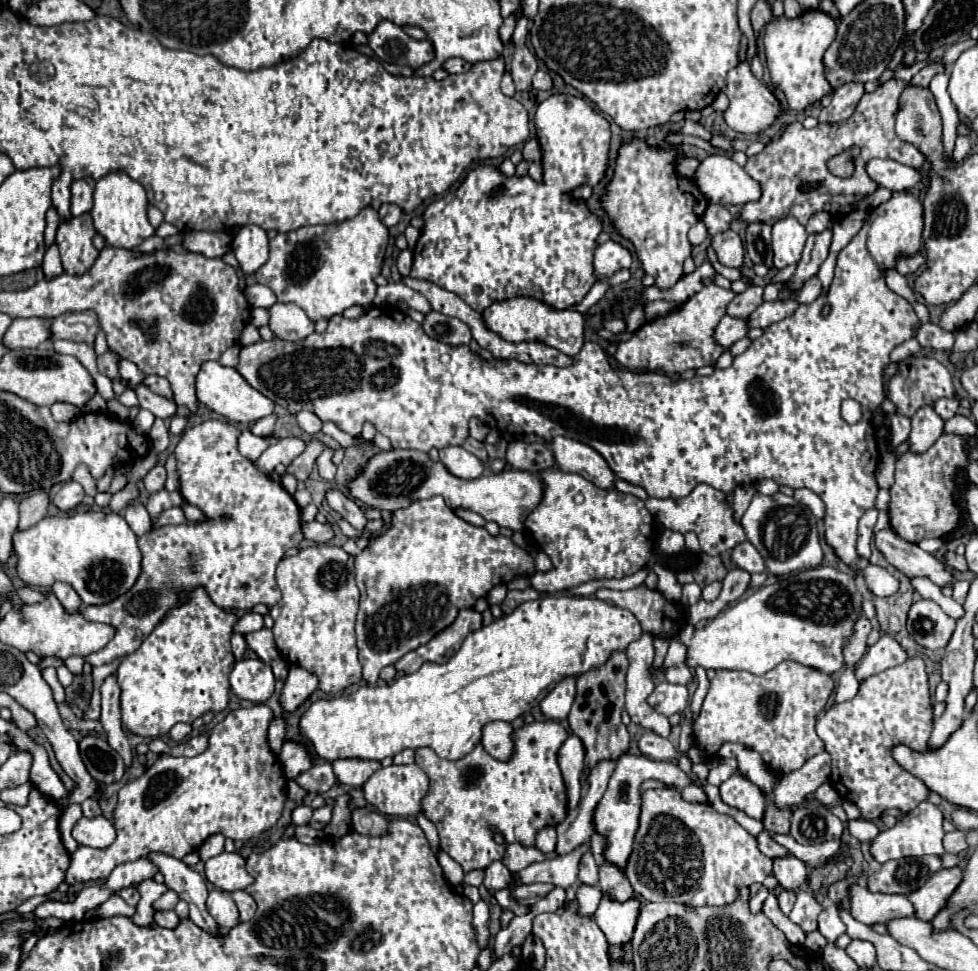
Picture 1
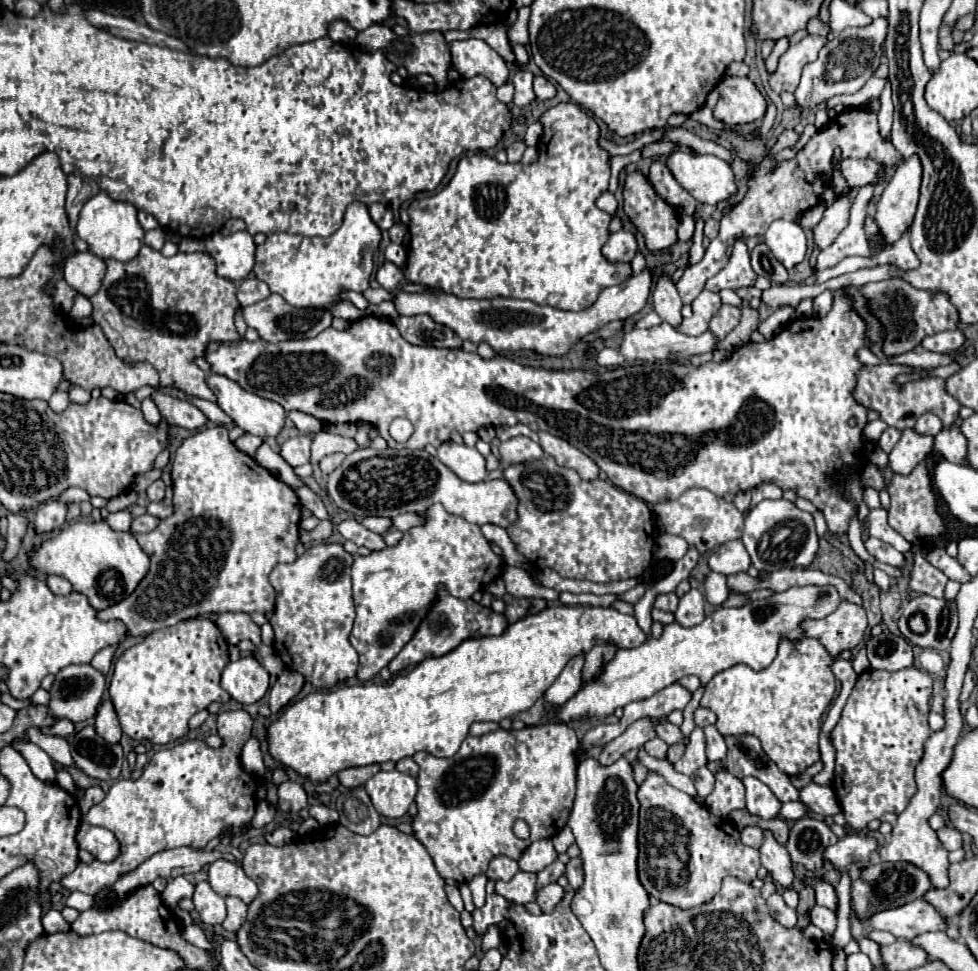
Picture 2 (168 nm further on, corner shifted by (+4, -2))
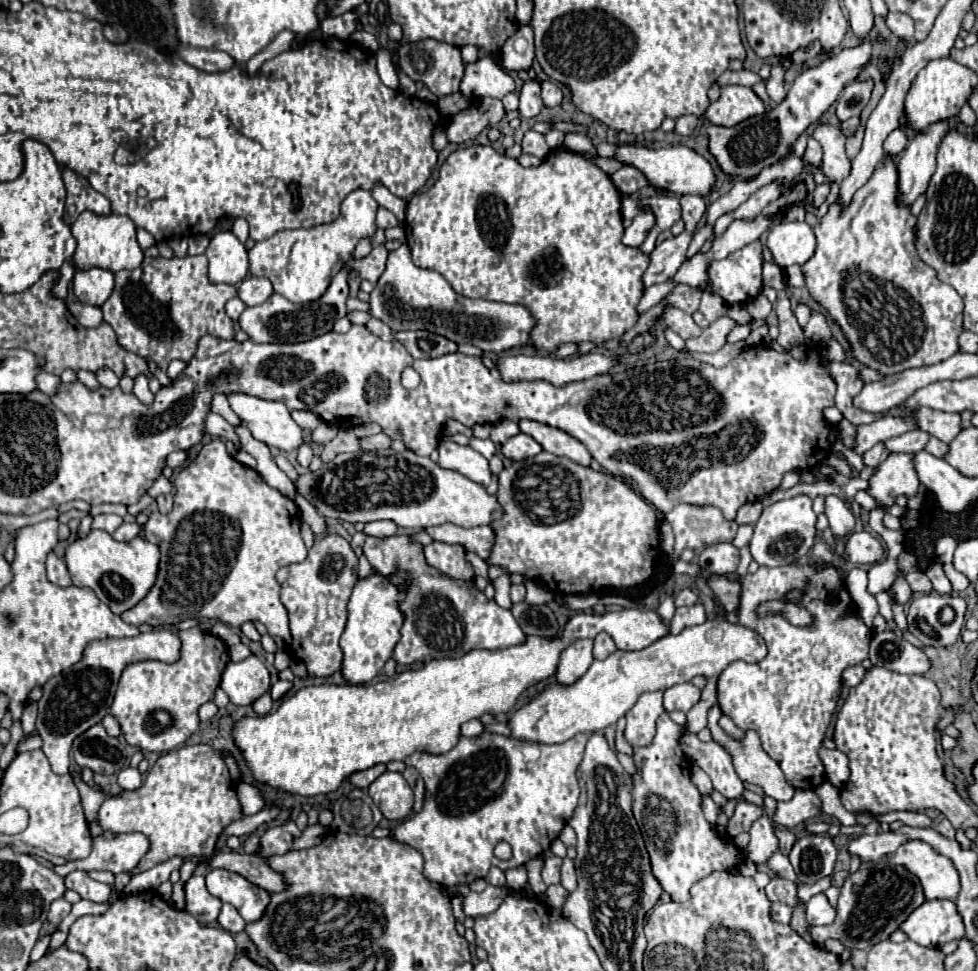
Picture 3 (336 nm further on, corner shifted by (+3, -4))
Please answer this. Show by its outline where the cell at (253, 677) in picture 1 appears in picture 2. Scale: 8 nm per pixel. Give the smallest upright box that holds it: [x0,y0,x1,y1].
[221,656,269,704]

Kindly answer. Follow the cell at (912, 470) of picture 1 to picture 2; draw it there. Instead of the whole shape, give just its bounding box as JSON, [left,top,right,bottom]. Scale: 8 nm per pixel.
[887,454,945,544]

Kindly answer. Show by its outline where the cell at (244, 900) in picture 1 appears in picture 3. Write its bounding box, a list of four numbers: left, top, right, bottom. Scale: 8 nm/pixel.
[218,904,246,932]

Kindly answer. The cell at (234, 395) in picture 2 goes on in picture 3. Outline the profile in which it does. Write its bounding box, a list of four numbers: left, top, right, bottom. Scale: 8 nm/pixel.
[228,394,304,452]

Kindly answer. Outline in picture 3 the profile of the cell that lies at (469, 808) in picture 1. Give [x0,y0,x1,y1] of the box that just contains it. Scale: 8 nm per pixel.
[390,732,586,886]

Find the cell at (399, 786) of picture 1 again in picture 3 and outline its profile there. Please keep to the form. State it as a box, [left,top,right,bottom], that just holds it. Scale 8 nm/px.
[370,772,414,820]

